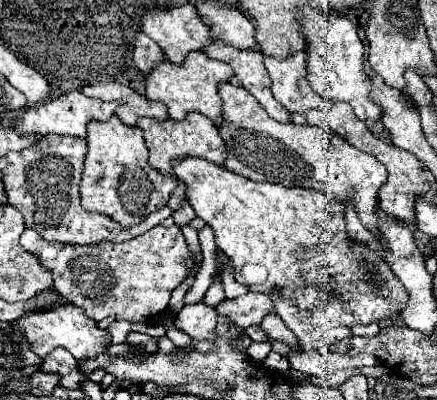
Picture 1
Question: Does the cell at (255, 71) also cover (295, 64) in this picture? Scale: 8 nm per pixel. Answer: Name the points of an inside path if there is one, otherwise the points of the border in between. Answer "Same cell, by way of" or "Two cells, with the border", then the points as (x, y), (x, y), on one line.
Two cells, with the border (265, 56), (263, 62), (270, 76), (272, 95), (290, 113)

